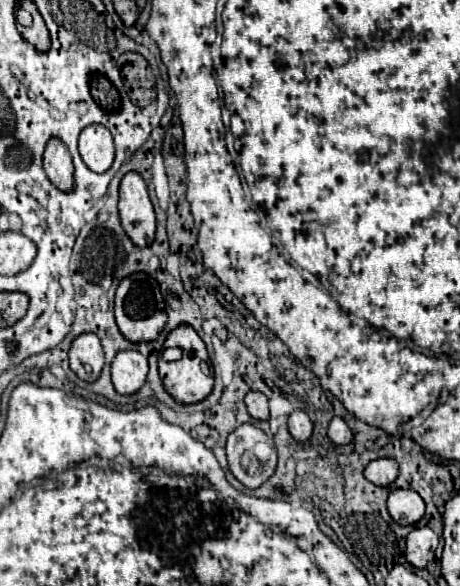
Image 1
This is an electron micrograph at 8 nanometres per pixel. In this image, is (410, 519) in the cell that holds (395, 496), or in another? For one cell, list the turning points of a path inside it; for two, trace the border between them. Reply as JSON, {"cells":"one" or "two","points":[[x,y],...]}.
{"cells":"one","points":[[404,507]]}

